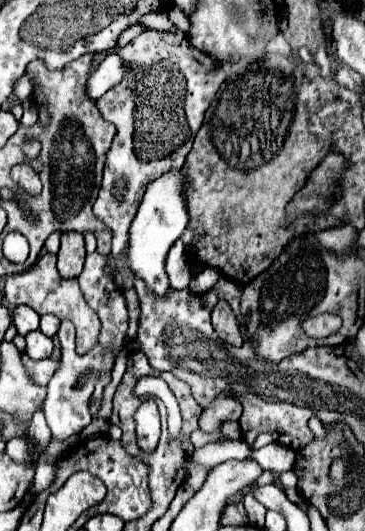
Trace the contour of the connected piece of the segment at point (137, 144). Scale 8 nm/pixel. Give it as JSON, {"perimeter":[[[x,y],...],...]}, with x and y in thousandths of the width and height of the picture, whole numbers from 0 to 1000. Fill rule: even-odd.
{"perimeter":[[[403,56],[348,87],[321,90],[321,102],[348,121],[348,139],[337,154],[266,188],[282,222],[321,237],[321,252],[293,294],[271,369],[255,384],[260,407],[310,433],[304,486],[315,490],[353,463],[353,426],[403,343],[507,309],[562,207],[616,151],[605,121],[573,102],[534,94],[501,60]],[[326,339],[342,343],[332,377],[315,373],[315,347]]]}

